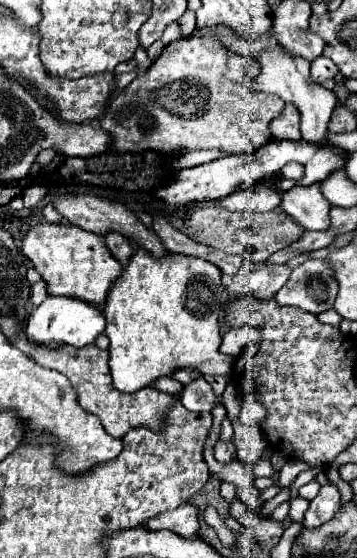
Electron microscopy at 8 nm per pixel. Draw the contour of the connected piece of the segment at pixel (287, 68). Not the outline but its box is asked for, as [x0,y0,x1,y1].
[252,31,338,143]

